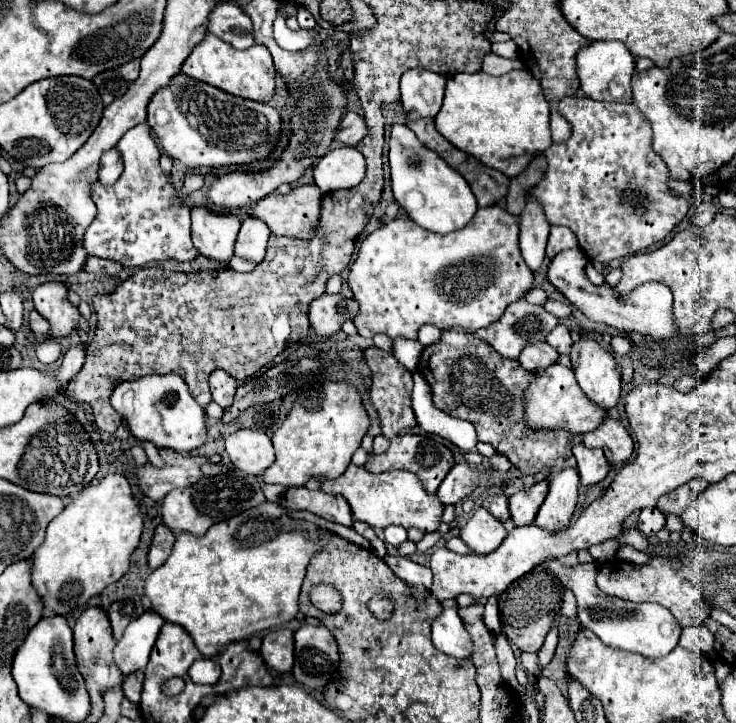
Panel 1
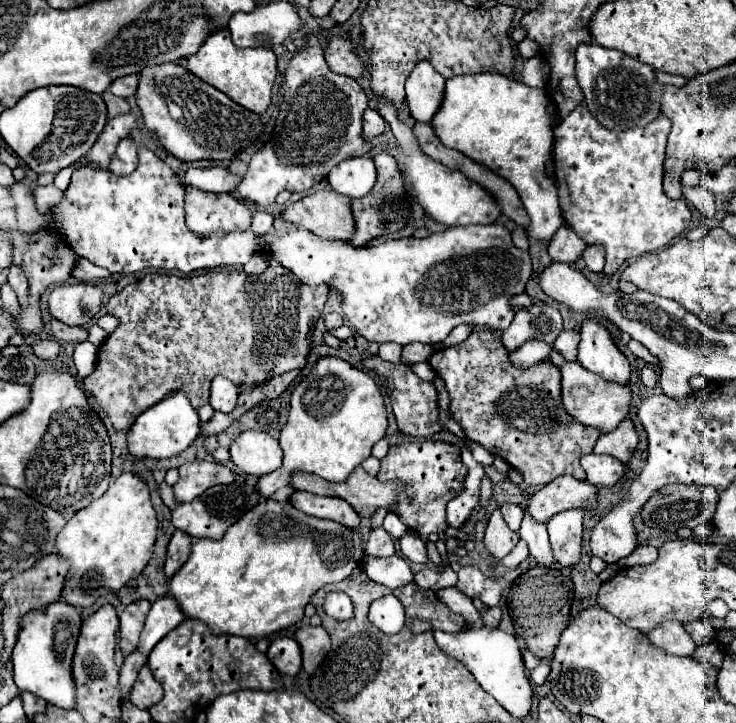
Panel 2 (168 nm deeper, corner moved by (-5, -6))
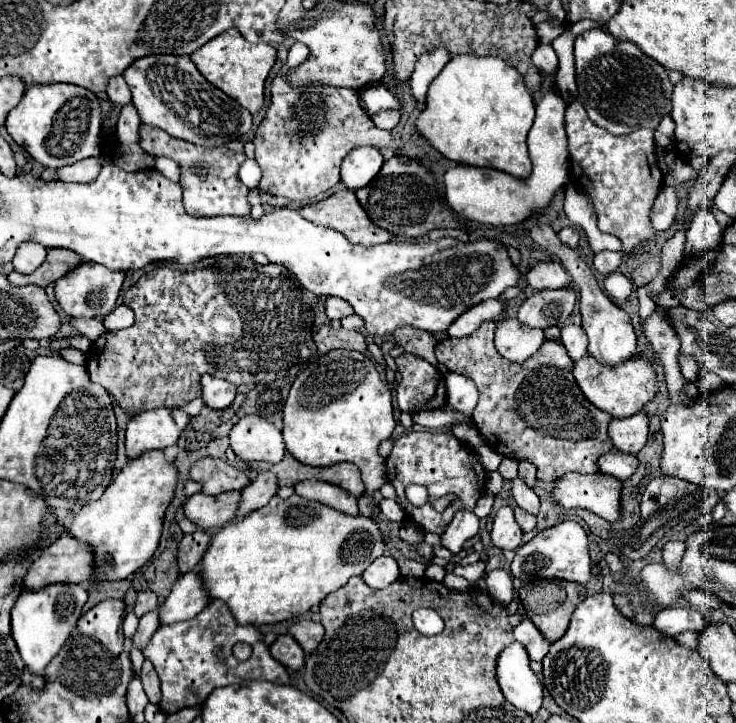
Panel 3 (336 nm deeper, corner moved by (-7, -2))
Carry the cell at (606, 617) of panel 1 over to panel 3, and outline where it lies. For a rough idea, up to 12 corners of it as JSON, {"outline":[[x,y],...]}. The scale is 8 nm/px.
{"outline":[[521,478],[513,480],[513,498],[529,514],[539,512],[537,494]]}

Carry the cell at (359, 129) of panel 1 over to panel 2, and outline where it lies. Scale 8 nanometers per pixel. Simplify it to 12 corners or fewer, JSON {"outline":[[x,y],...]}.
{"outline":[[365,112],[363,136],[377,138],[385,128],[383,116]]}

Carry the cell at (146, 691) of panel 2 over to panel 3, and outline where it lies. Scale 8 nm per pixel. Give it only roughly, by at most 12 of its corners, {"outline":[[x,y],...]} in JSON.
{"outline":[[149,660],[143,662],[141,680],[149,702],[161,700],[159,676]]}

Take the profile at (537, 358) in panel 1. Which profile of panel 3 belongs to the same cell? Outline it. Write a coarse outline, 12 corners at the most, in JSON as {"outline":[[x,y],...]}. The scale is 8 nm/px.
{"outline":[[497,324],[495,348],[511,362],[525,362],[545,342],[543,330]]}

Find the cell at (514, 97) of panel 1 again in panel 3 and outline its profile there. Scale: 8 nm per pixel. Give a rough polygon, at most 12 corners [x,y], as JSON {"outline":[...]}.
{"outline":[[457,56],[417,130],[449,160],[527,178],[535,102],[515,68]]}

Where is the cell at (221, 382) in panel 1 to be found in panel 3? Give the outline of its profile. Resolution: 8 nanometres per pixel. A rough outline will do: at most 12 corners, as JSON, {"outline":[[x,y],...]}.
{"outline":[[211,374],[201,378],[203,400],[209,408],[231,406],[235,384]]}

